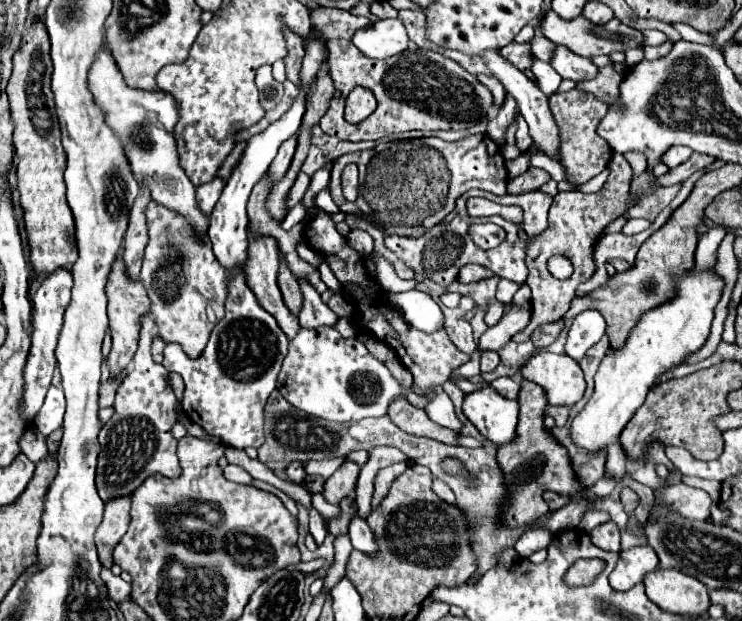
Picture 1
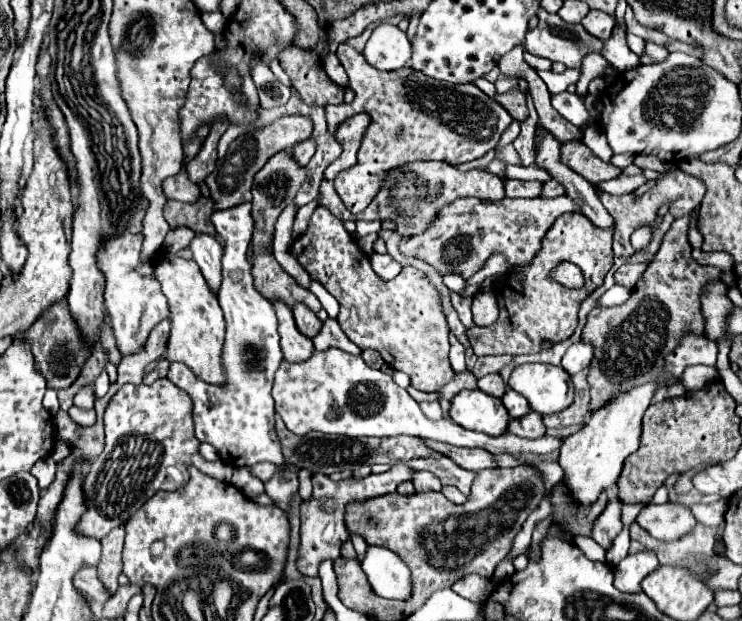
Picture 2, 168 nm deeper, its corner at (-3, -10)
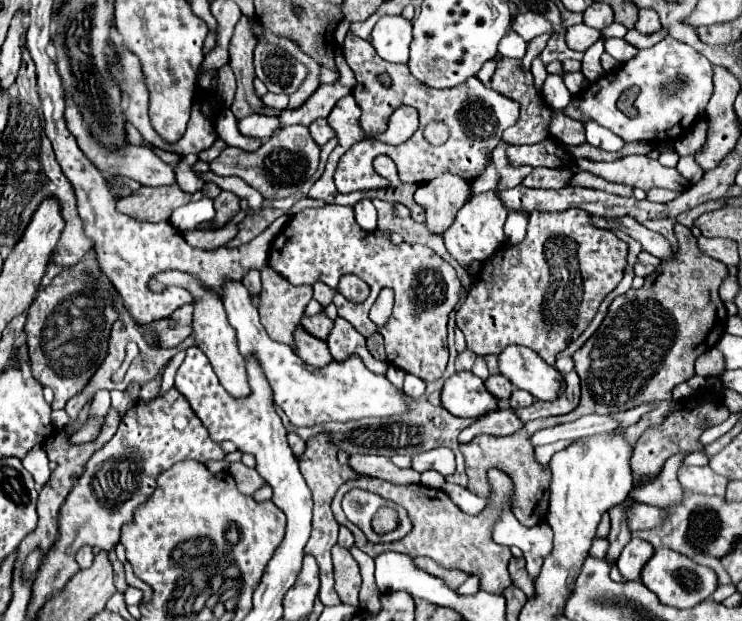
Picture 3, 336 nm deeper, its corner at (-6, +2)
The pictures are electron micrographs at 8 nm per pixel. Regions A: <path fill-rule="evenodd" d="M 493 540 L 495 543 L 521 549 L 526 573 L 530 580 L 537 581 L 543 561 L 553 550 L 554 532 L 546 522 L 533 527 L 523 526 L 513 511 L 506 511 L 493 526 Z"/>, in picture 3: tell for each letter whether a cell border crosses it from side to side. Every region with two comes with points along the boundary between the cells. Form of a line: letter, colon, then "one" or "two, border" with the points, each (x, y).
A: one

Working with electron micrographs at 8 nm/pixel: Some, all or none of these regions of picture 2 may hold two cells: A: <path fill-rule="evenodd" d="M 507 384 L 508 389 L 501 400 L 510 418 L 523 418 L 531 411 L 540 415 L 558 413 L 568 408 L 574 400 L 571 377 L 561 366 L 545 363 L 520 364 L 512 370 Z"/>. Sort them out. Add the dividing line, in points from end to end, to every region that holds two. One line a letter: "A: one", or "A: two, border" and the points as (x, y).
A: two, border (508, 388), (517, 391), (527, 401), (531, 410)

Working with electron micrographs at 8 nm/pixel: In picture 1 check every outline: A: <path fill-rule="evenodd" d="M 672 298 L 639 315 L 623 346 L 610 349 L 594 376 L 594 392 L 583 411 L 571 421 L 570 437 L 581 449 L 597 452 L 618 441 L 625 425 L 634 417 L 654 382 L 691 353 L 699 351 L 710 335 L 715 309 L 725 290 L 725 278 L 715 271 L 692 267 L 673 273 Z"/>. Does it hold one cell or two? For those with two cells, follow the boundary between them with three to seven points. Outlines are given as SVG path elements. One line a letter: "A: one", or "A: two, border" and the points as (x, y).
A: one

